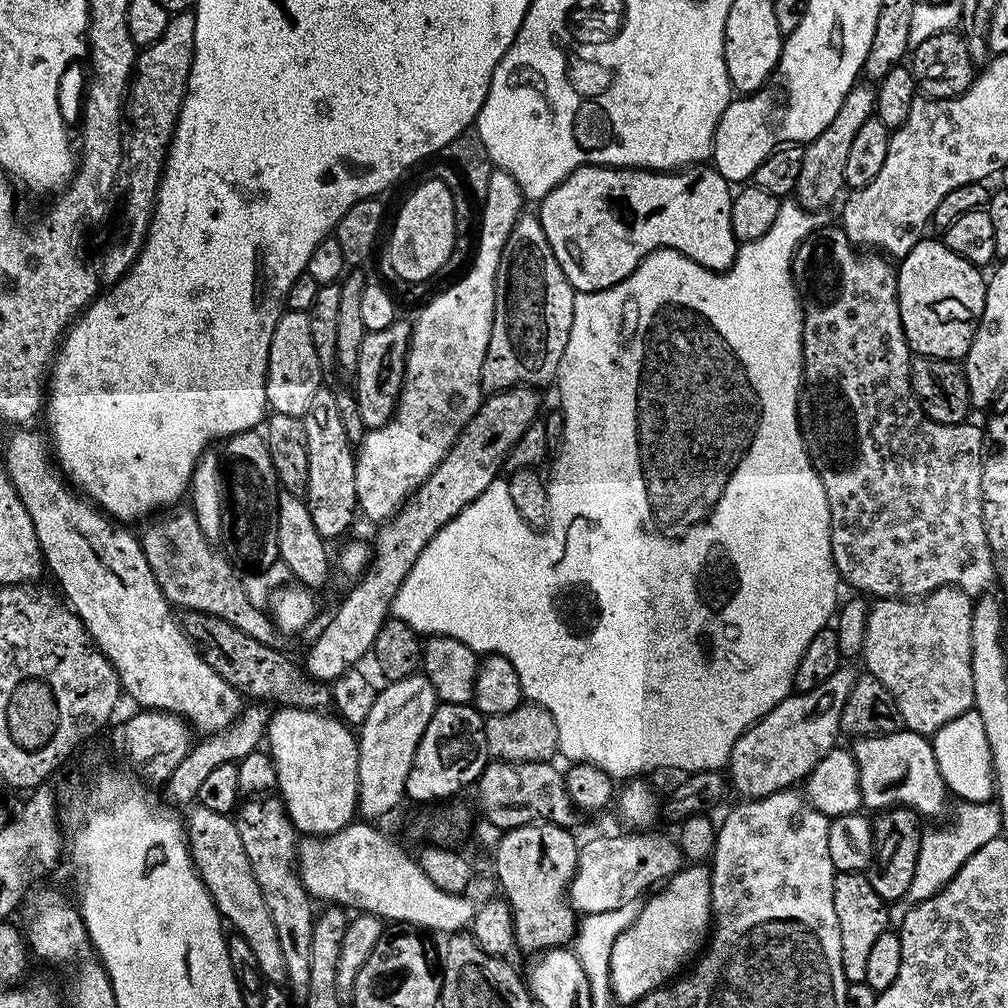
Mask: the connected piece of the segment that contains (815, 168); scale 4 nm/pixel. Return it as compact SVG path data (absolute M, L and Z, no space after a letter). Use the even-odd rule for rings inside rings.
M857 83L848 91L838 114L834 114L834 122L830 122L830 126L826 126L826 130L822 130L818 138L809 140L804 148L802 174L798 174L794 200L806 209L821 210L839 194L840 188L845 187L844 170L850 142L854 142L854 134L858 134L862 122L869 120L876 111L875 87L863 83Z

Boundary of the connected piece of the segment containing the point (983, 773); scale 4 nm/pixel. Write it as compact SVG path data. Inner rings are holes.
M975 710L954 718L954 722L946 722L946 726L942 726L942 730L938 730L930 739L938 770L953 797L960 796L956 798L969 803L983 803L993 799L990 747L982 718Z

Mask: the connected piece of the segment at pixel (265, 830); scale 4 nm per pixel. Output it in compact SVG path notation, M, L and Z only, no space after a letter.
M276 794L245 799L239 805L234 819L238 838L242 838L246 858L250 858L254 878L262 890L262 898L266 898L266 910L270 910L270 918L274 918L274 930L278 930L278 943L282 946L282 959L286 962L287 991L293 997L302 998L306 994L306 986L310 986L310 945L312 945L316 916L314 911L312 912L313 897L308 895L306 886L300 881L297 830L292 825L287 810L284 809L284 801Z

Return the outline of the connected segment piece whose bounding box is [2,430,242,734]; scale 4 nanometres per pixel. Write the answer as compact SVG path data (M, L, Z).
M32 430L13 431L16 433L14 433L13 436L9 438L8 445L6 445L4 448L4 460L2 460L2 467L8 472L8 477L10 478L10 482L14 486L14 490L18 494L18 498L22 498L22 506L26 506L26 514L30 514L30 522L34 522L34 534L38 534L38 542L40 543L40 552L44 556L44 563L46 565L47 571L50 573L50 576L52 572L53 578L56 579L58 583L60 583L61 589L59 588L59 591L63 593L63 595L66 597L67 603L70 605L72 611L75 612L76 617L78 617L78 619L80 619L80 621L84 623L85 630L87 630L89 634L92 636L92 641L94 641L97 648L100 649L100 653L103 654L103 656L105 656L106 659L108 659L109 662L112 663L112 665L114 666L114 670L120 676L120 687L126 693L127 699L129 696L129 698L132 699L134 703L136 703L136 706L139 706L141 709L144 709L144 710L151 710L154 712L172 712L176 716L181 716L183 720L188 721L189 725L191 725L191 727L195 729L197 733L204 732L200 734L213 734L216 732L223 731L224 728L229 728L229 726L232 725L232 723L234 723L234 721L237 720L241 714L242 703L240 704L240 702L242 702L242 696L241 694L236 692L235 689L231 687L231 685L229 685L226 681L224 681L223 678L221 678L219 671L217 671L217 669L213 667L213 665L211 668L211 666L208 665L207 662L204 661L202 657L200 657L200 652L198 649L196 649L199 647L197 647L197 645L194 643L191 637L189 637L187 633L184 632L183 628L181 627L181 621L177 619L176 616L175 618L172 617L172 612L174 613L173 605L169 604L168 599L166 599L165 596L162 594L162 590L160 589L160 587L158 586L158 582L154 578L154 570L150 570L150 562L146 562L146 554L144 553L144 547L140 545L140 541L138 539L137 533L134 534L132 532L127 532L127 530L124 529L127 527L125 527L123 523L117 522L109 518L107 515L105 515L105 513L101 512L100 509L97 508L95 504L77 495L77 493L73 491L73 489L69 487L69 485L66 483L65 477L61 475L61 473L58 471L57 465L54 463L53 457L50 455L49 441L45 439L43 435L41 435L42 437L40 437L38 433L28 432L28 431L32 431Z

